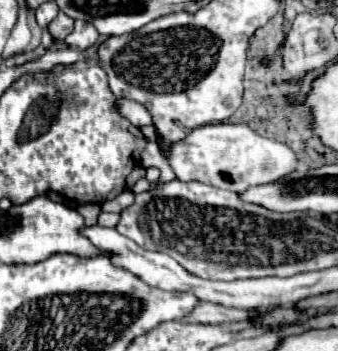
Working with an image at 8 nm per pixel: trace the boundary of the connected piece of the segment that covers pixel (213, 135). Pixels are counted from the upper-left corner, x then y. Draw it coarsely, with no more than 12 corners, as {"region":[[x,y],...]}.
{"region":[[242,123],[192,129],[166,159],[180,181],[238,193],[298,167]]}

